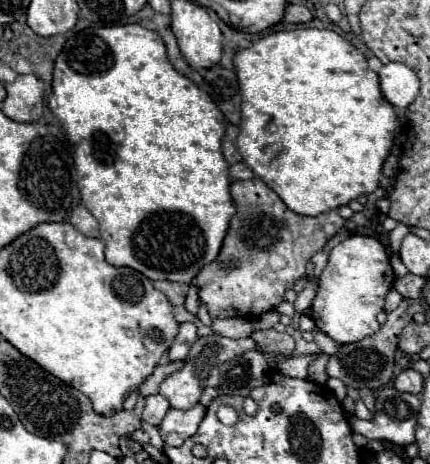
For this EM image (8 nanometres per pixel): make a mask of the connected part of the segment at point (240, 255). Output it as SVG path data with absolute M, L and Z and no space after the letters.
M232 181L230 193L236 203L236 215L224 239L220 255L206 265L194 279L200 287L200 301L208 305L212 317L248 317L254 319L284 301L284 291L304 277L306 263L326 241L344 227L338 211L316 217L304 217L290 211L284 201L262 181Z

